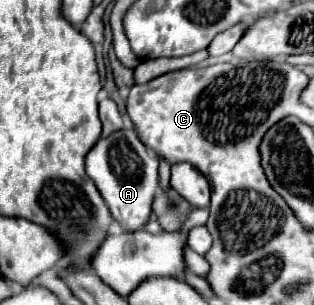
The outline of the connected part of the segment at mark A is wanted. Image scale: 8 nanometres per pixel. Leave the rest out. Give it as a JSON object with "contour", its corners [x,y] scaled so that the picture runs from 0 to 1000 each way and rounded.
{"contour":[[[392,423],[341,456],[322,456],[277,502],[277,574],[309,607],[354,692],[354,711],[392,757],[430,764],[462,744],[487,698],[487,652],[506,620],[506,521],[475,502],[468,482],[455,482],[430,430]]]}

